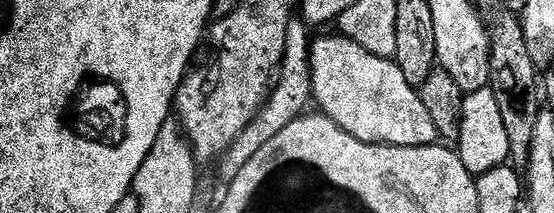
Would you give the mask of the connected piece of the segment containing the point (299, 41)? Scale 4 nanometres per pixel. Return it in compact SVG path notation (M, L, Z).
M294 20L290 24L290 28L286 28L285 48L282 52L278 73L274 78L274 85L269 89L268 96L265 98L263 106L260 107L260 111L254 116L254 120L250 120L250 124L246 124L243 132L228 145L227 150L219 159L220 174L218 173L218 178L221 183L227 184L235 180L242 172L242 168L246 168L249 160L258 153L258 148L262 148L262 144L274 140L274 136L278 136L278 132L282 132L282 128L286 128L286 124L290 124L309 109L310 103L313 101L312 69L310 68L312 40L310 27L303 20Z

